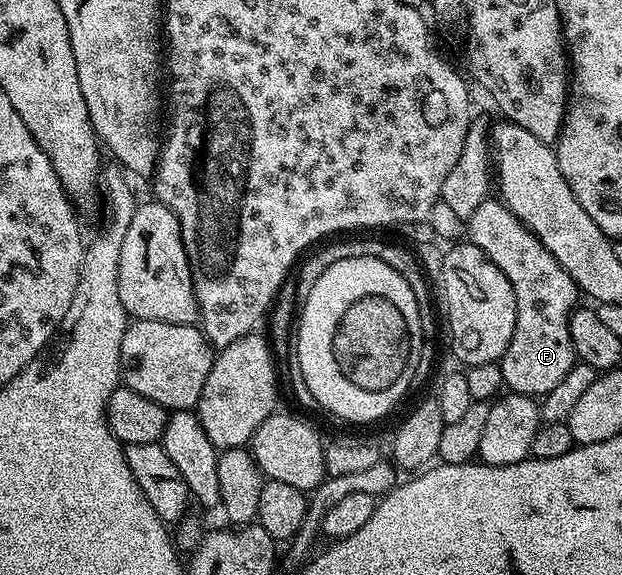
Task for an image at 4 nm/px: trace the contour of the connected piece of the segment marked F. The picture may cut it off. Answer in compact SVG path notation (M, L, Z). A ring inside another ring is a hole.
M499 199L483 201L476 209L476 213L466 222L466 236L470 244L485 251L485 255L502 271L513 287L513 295L517 299L517 323L513 339L509 339L509 347L505 350L498 363L503 372L504 386L512 393L524 393L526 397L542 398L543 394L553 391L565 375L577 363L573 351L573 339L569 339L569 319L581 301L579 288L573 283L569 271L545 251L545 247L523 224L509 211Z

